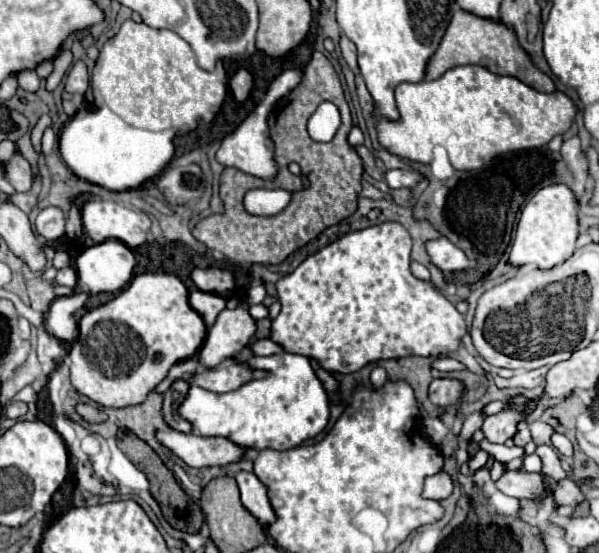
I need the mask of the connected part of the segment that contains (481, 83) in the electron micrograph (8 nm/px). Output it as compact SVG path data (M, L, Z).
M455 66L447 70L441 78L431 82L419 84L403 82L395 88L395 100L401 120L397 122L389 122L385 118L377 120L381 146L401 158L409 158L421 164L429 164L433 160L433 148L443 146L455 170L479 170L501 154L547 146L553 136L565 134L571 128L577 114L577 106L567 94L559 90L543 94L515 76L493 74L483 66Z

